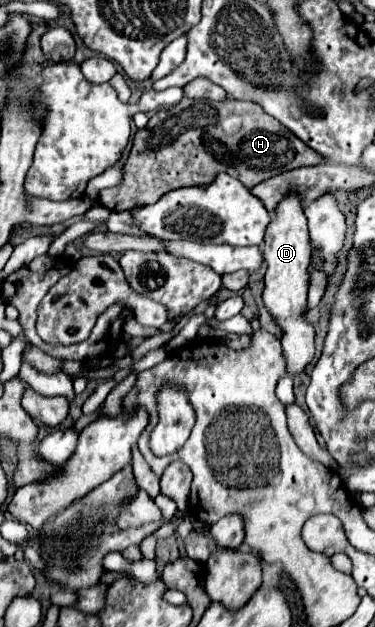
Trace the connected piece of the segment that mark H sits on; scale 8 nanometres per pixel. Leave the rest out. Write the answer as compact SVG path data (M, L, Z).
M183 98L177 106L163 108L155 116L151 116L147 128L137 130L133 138L133 148L129 152L129 158L125 162L125 174L121 184L101 190L99 202L115 212L131 210L137 206L147 206L157 202L165 192L181 188L181 186L195 186L195 184L209 184L219 172L227 172L233 178L239 178L243 186L253 188L259 182L277 176L285 170L293 170L299 166L315 166L323 162L323 158L305 142L301 142L291 130L281 126L273 116L265 114L261 106L255 102L237 102L237 100L225 100L225 102L205 102L205 100L189 100Z

